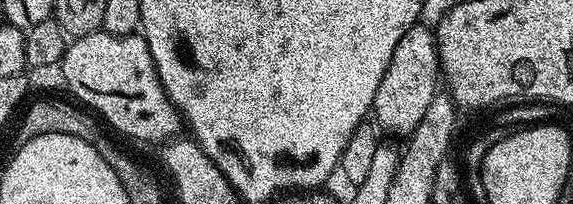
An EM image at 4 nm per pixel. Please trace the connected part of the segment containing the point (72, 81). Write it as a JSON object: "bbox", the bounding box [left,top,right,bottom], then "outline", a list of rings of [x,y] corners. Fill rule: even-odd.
{"bbox":[60,31,183,143],"outline":[[[99,31],[73,38],[66,46],[66,54],[62,57],[60,72],[62,72],[63,79],[66,80],[67,87],[74,92],[72,97],[75,102],[81,103],[87,110],[93,111],[107,126],[110,124],[112,128],[119,129],[126,137],[135,137],[138,141],[165,143],[177,138],[181,134],[178,132],[183,132],[182,114],[168,99],[168,95],[160,83],[156,63],[148,51],[148,43],[145,37],[137,32],[121,37]]]}

